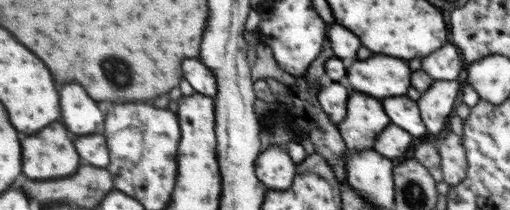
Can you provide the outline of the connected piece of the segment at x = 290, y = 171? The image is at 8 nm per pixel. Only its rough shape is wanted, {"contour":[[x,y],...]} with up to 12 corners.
{"contour":[[271,146],[257,159],[257,174],[272,190],[286,190],[296,166],[286,147]]}

